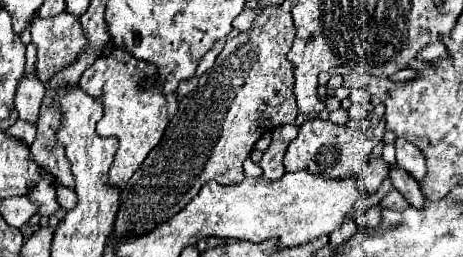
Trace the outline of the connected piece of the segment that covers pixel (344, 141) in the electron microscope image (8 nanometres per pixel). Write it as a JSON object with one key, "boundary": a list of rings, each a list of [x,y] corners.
{"boundary":[[[308,120],[300,126],[298,138],[288,146],[284,156],[284,168],[286,172],[296,170],[310,170],[312,174],[320,174],[326,178],[352,178],[362,176],[362,170],[366,170],[366,158],[374,148],[374,138],[368,132],[350,128],[350,126],[336,126],[330,120]]]}

